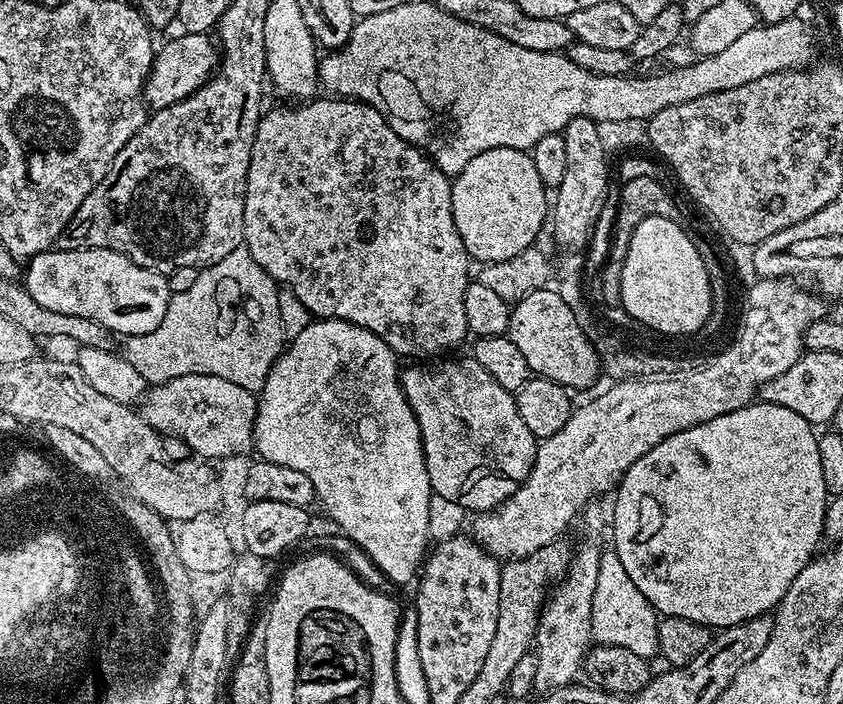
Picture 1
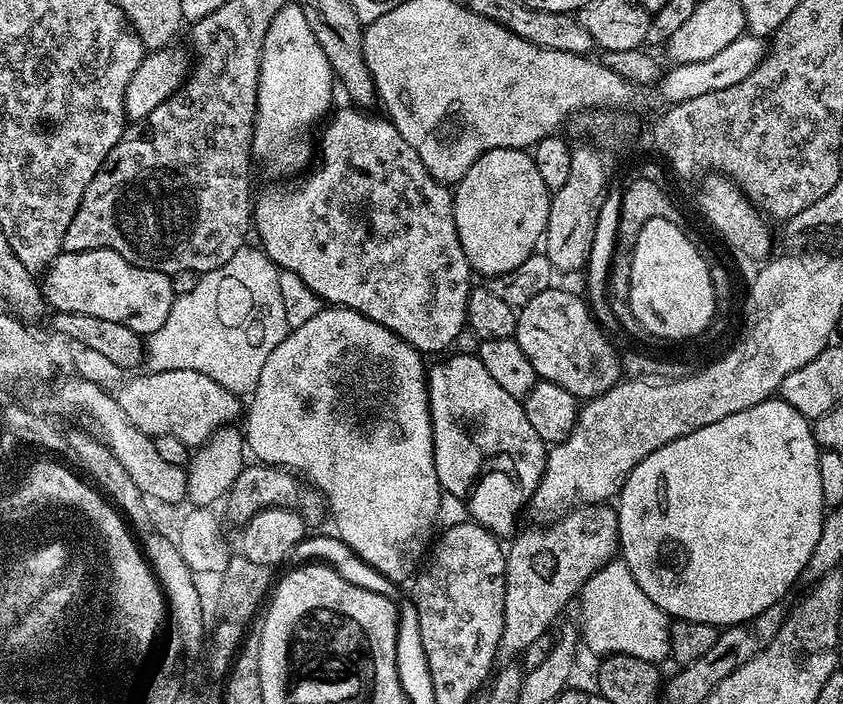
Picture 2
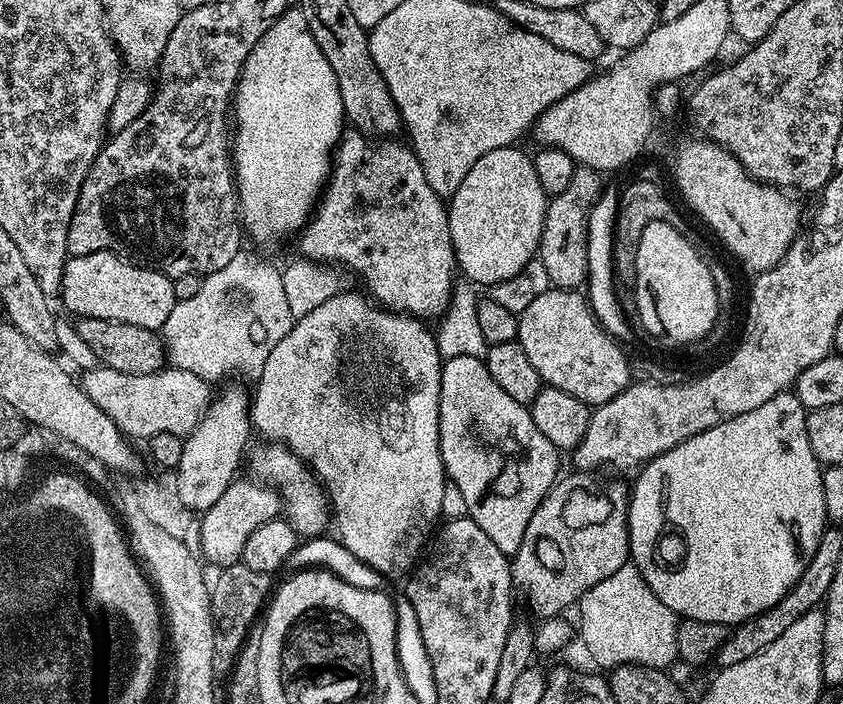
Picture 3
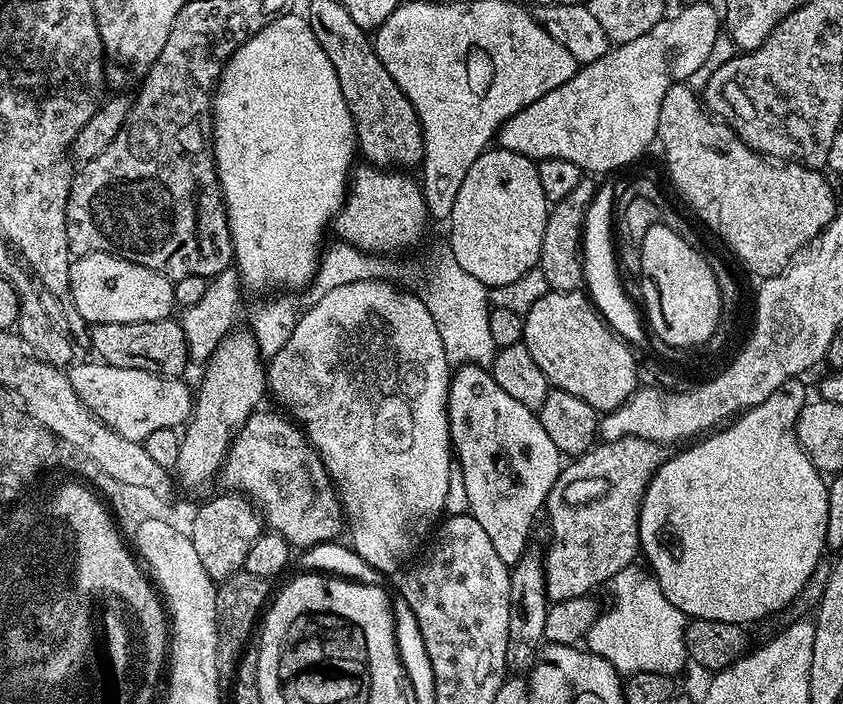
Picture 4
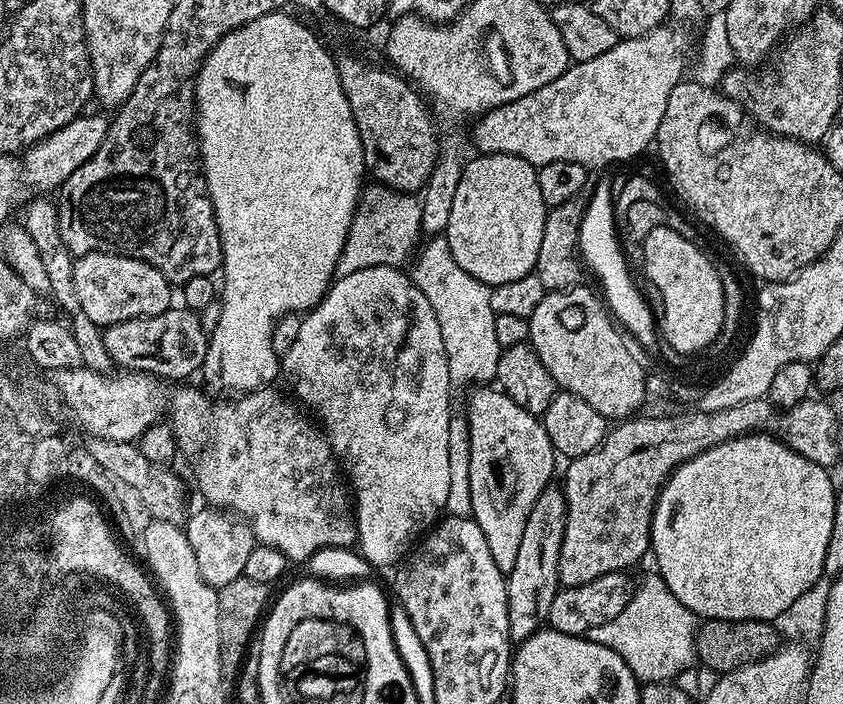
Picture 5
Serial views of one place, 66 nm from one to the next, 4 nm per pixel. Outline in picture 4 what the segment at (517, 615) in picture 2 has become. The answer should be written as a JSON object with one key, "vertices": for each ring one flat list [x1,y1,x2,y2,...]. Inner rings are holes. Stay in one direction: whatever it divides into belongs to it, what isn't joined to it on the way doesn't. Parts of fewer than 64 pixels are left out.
{"vertices":[[627,436,621,440,610,440,607,442,597,443,588,452,583,452,581,456,569,459,567,463,561,467,560,477,554,482,554,486,550,490,547,502,544,507,545,515,548,514,548,550,544,552,545,562,544,570,547,578,547,592,549,601,569,600,570,598,578,598,579,596,587,596,595,593,595,588,599,584,607,585,615,578,620,570,625,570,634,564,641,555,640,551,640,503,648,489,648,483,654,478,654,474,660,467,664,465,666,452,661,445,654,443,646,438,638,438,637,436]]}

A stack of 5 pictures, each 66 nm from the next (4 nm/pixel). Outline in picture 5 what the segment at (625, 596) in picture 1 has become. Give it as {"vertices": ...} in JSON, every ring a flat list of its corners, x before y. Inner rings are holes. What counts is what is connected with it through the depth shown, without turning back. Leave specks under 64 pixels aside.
{"vertices":[[657,572,646,575,632,592,631,600,617,618,595,628,590,634,594,642,614,650,626,666,644,684,672,682,697,663,696,630,698,618,671,594,666,582]]}

